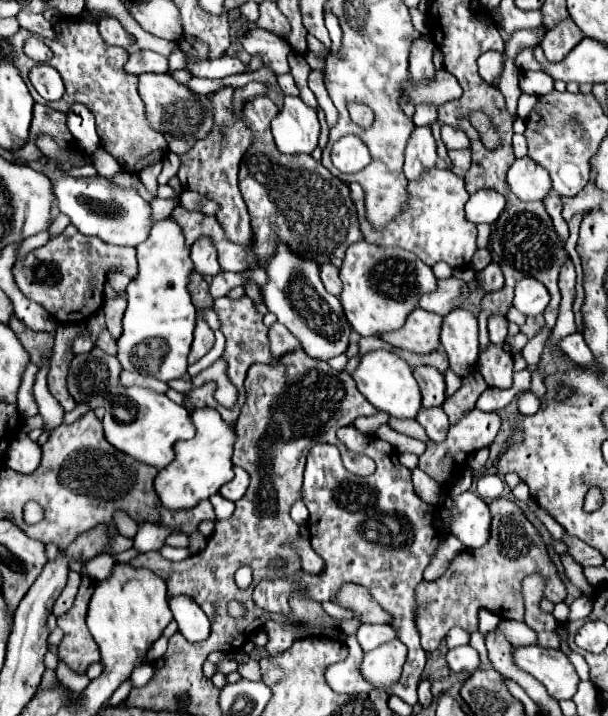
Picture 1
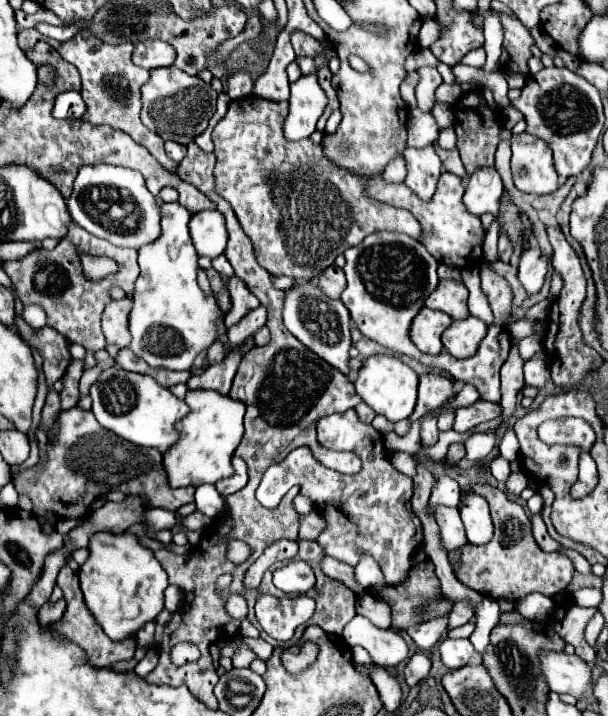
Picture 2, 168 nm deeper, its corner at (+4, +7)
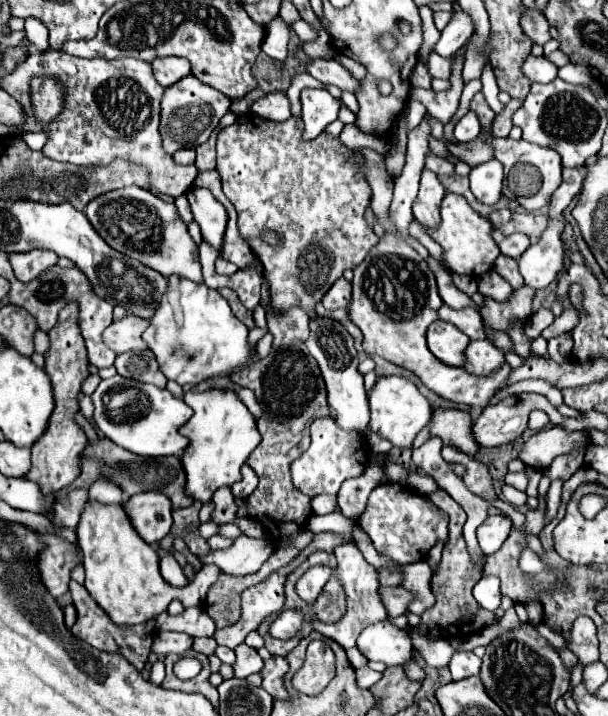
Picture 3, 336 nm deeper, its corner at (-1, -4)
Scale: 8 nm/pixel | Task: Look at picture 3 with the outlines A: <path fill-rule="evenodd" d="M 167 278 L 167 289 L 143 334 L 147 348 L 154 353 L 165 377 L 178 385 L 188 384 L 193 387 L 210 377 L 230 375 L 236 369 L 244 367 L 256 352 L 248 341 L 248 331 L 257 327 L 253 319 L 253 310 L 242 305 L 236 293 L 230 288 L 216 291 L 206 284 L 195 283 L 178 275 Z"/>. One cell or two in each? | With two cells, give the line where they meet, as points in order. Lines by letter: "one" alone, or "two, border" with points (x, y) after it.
A: two, border (219, 291), (219, 294), (227, 302), (233, 314), (249, 329)

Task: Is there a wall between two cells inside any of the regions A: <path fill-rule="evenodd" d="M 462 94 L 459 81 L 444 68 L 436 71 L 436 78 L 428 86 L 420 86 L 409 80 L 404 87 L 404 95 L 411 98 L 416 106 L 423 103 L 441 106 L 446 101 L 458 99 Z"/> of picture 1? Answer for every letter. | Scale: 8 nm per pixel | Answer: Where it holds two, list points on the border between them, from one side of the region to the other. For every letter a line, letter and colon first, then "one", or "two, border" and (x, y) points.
A: one

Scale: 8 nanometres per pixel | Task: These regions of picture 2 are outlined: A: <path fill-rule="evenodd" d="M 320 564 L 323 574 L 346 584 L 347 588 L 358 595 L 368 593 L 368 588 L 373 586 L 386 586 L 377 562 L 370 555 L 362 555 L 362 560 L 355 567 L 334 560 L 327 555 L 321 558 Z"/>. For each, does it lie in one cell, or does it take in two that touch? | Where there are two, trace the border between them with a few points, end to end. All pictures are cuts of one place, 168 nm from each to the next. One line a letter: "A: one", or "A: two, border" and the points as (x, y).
A: two, border (354, 567), (353, 575), (356, 583), (367, 589)

